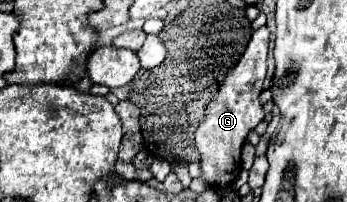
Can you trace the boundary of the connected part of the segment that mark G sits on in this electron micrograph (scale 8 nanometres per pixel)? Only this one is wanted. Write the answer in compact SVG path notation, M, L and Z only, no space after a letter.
M268 26L254 30L246 52L238 64L228 72L218 94L206 106L206 116L196 130L196 148L202 154L202 178L216 186L228 186L240 172L240 150L246 142L246 136L264 120L264 110L258 102L262 84L266 78L266 54L268 54Z

